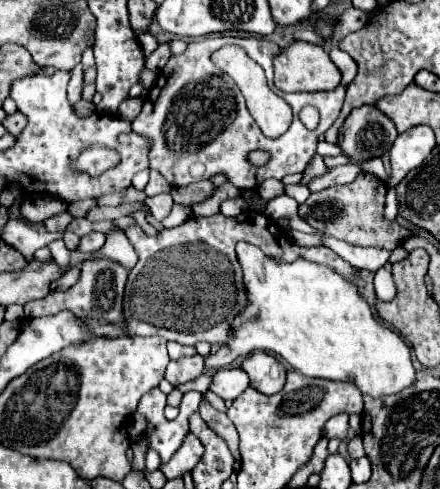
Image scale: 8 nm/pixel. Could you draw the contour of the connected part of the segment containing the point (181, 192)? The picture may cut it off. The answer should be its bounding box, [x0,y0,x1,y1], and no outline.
[171,180,213,204]

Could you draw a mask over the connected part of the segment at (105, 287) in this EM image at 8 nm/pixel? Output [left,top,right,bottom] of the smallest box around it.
[25,260,129,336]

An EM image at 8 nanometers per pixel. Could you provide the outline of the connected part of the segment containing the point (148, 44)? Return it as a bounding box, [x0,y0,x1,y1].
[139,34,158,57]

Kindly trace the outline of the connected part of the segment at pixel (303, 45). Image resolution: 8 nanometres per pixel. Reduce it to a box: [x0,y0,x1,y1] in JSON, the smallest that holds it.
[275,42,341,92]

